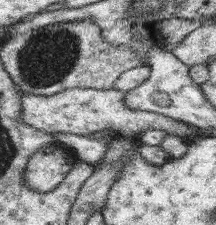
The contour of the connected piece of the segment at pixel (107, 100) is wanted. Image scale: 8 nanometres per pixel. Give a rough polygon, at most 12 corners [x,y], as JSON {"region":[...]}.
{"region":[[19,91],[22,121],[52,136],[112,128],[138,136],[164,130],[190,139],[198,128],[130,109],[124,93]]}

